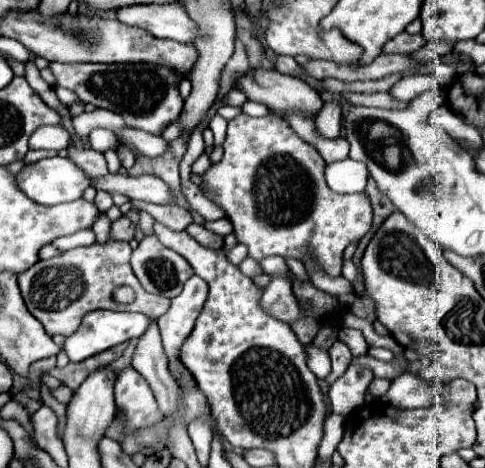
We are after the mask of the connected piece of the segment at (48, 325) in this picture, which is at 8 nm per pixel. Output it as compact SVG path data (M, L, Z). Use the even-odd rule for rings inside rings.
M108 240L104 244L94 242L86 248L74 248L64 252L62 256L50 258L50 260L38 260L34 268L26 270L22 276L18 276L18 286L24 298L26 308L34 318L38 318L44 326L44 330L52 334L70 336L84 314L92 310L128 310L128 312L140 312L148 318L158 318L170 308L170 300L160 294L148 294L136 280L130 268L130 254L132 248L128 242L114 242ZM120 286L130 286L136 294L134 302L130 304L118 304L112 298L112 292Z

